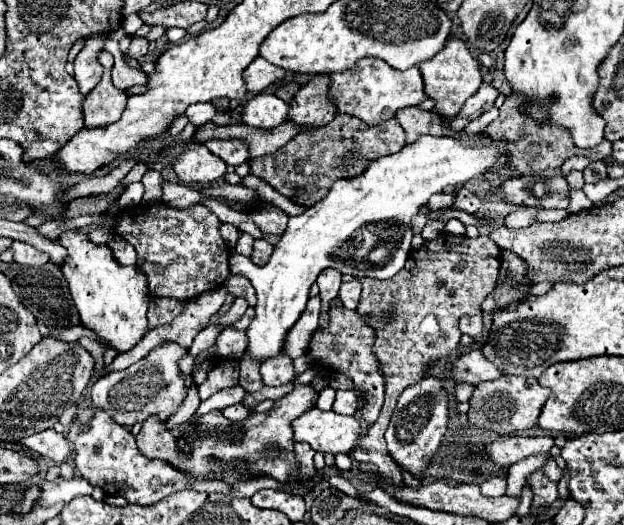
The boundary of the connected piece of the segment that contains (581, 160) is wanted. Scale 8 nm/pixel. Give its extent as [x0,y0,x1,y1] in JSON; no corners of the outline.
[561,156,591,177]

